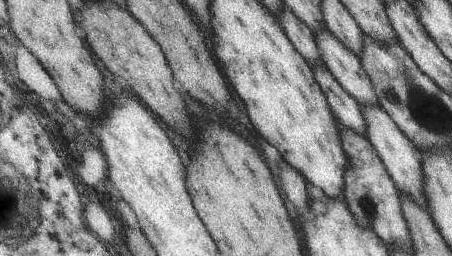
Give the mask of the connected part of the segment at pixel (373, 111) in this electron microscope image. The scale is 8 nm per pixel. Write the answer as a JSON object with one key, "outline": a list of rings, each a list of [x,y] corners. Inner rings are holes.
{"outline":[[[379,104],[362,106],[361,112],[365,121],[365,136],[376,150],[398,191],[410,196],[415,202],[418,202],[429,211],[427,198],[423,195],[423,171],[418,157],[418,149],[415,148],[410,138],[392,121],[392,118]]]}

